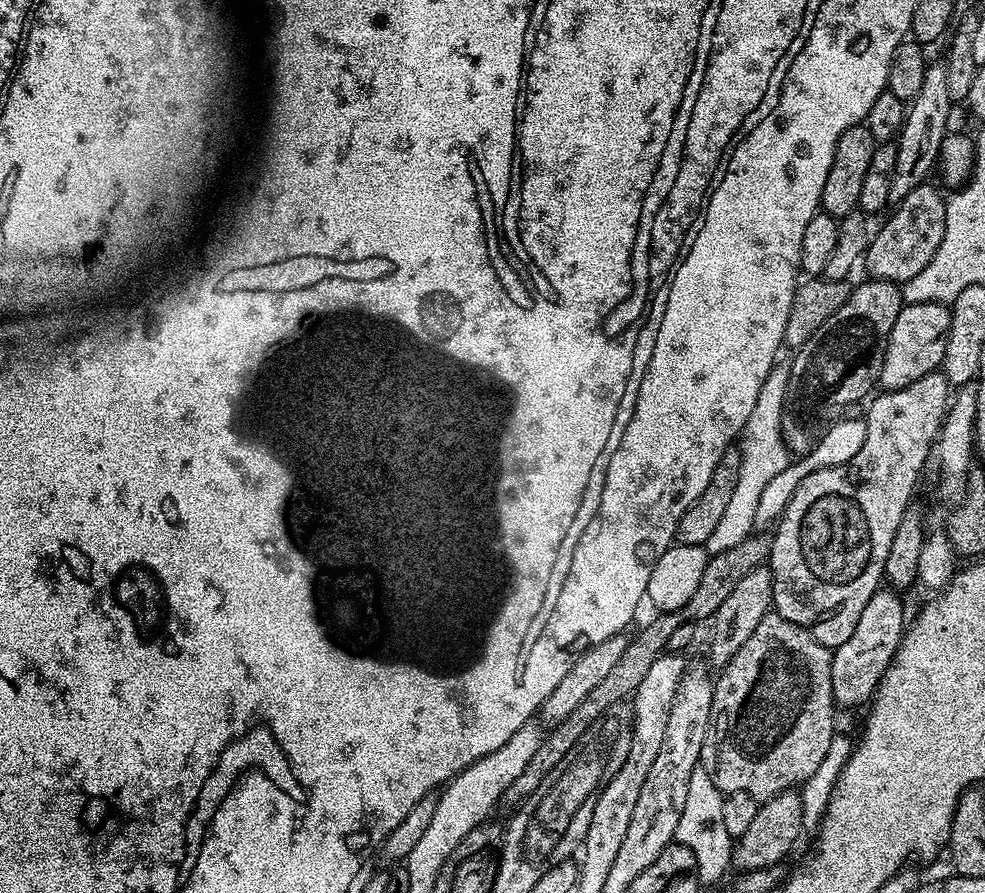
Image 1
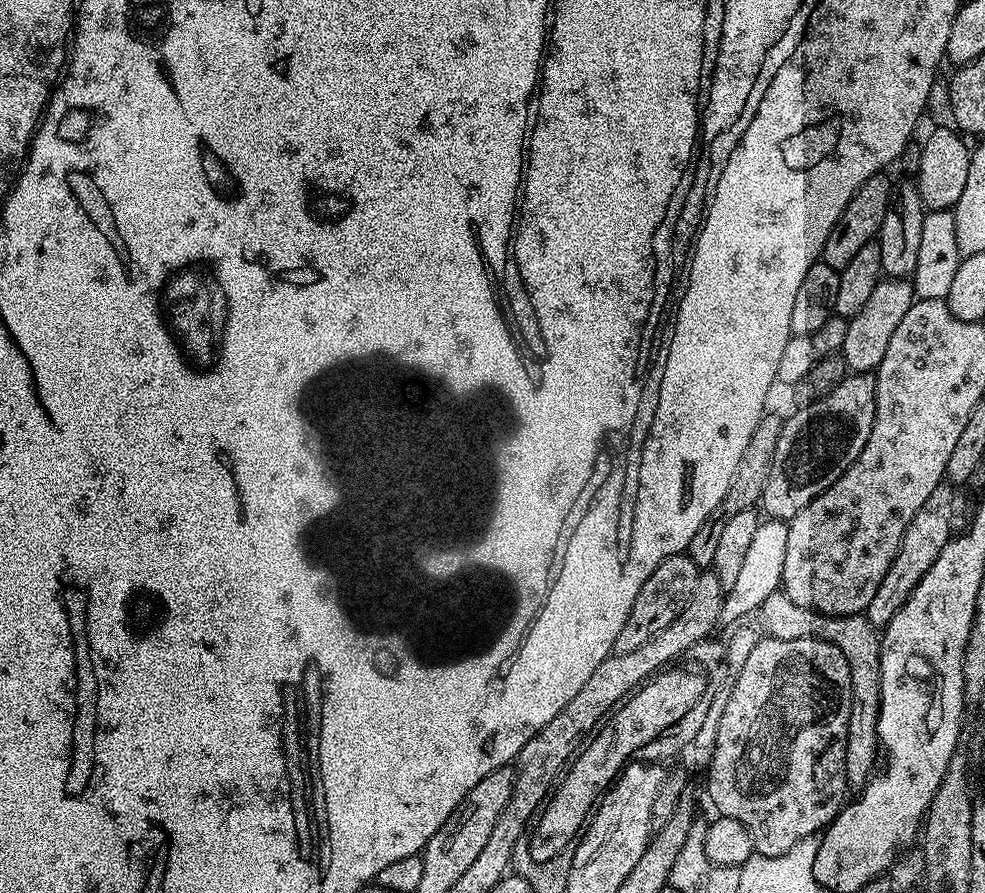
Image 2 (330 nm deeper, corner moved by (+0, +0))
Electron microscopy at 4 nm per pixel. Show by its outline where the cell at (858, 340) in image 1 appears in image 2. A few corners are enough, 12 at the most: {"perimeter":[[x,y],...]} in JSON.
{"perimeter":[[848,374],[782,426],[762,497],[790,521],[874,426],[875,375]]}

